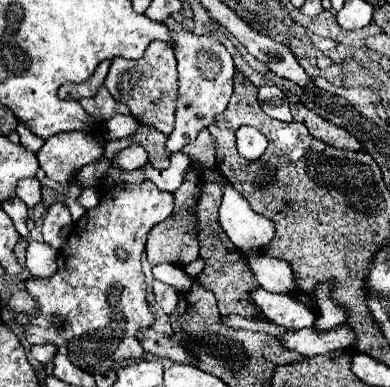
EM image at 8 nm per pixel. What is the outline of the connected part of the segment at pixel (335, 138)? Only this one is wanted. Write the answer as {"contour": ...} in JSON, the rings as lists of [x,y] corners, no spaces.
{"contour":[[[294,103],[290,107],[290,111],[292,111],[294,121],[300,121],[308,127],[312,137],[316,137],[336,149],[346,149],[346,151],[360,151],[362,149],[362,145],[356,141],[356,137],[352,137],[346,129],[340,129],[334,123],[328,123],[326,119],[318,117],[312,109],[308,109],[300,103]]]}

